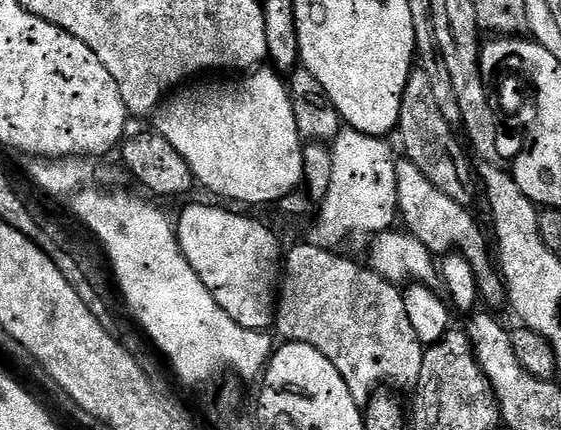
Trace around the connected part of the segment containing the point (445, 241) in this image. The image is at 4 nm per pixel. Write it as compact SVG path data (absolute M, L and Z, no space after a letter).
M400 158L396 165L397 201L399 202L398 218L408 235L417 237L425 249L439 257L444 253L458 253L473 265L473 273L477 277L477 285L482 302L492 303L493 306L504 306L507 299L507 288L503 282L502 274L493 262L493 251L487 248L487 239L479 228L479 223L466 210L464 204L453 201L429 177L411 163L410 159Z

